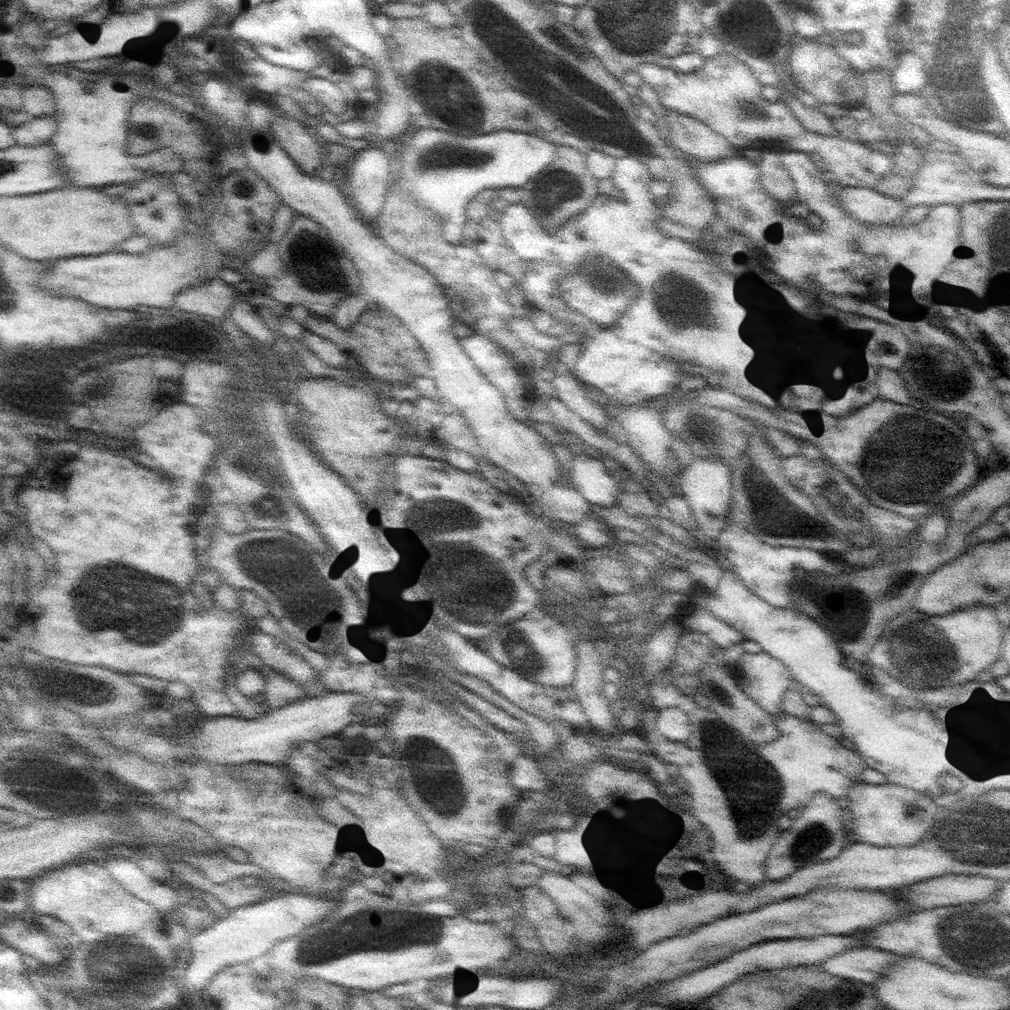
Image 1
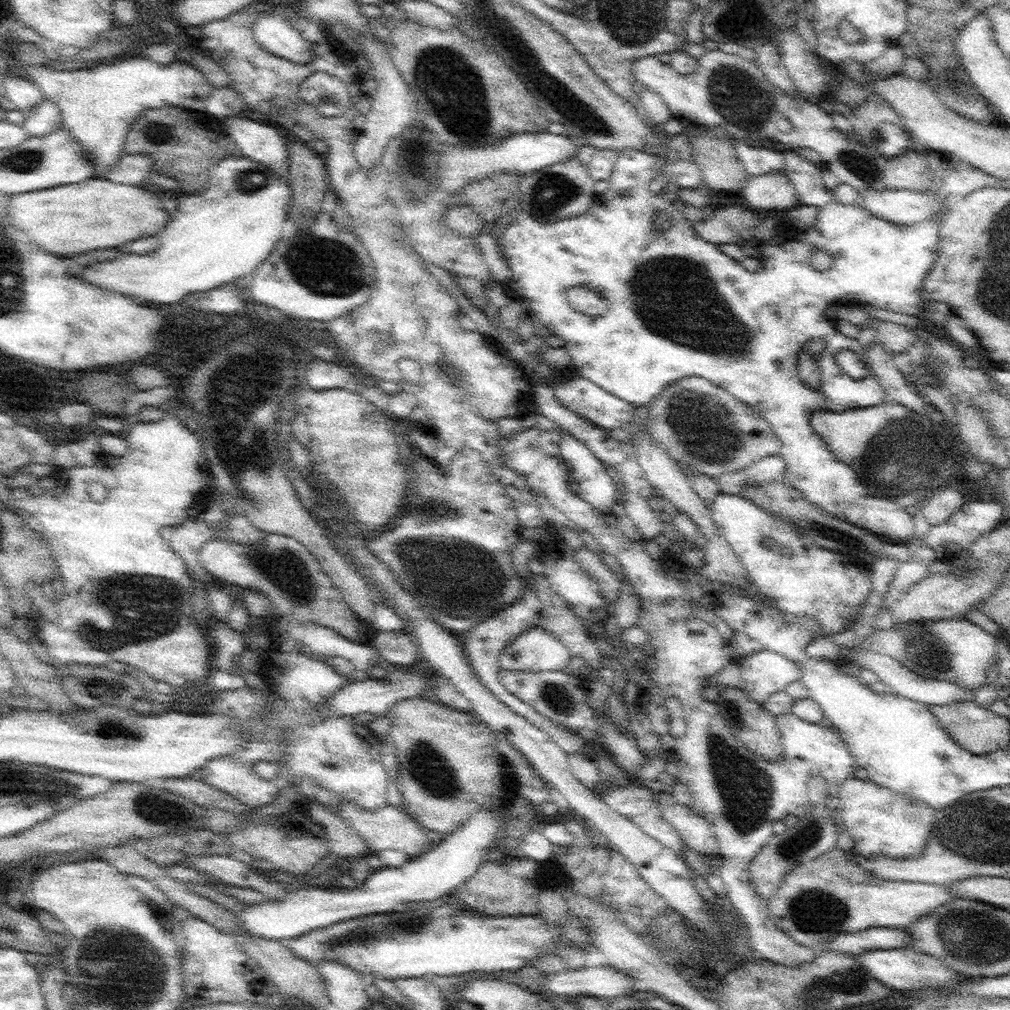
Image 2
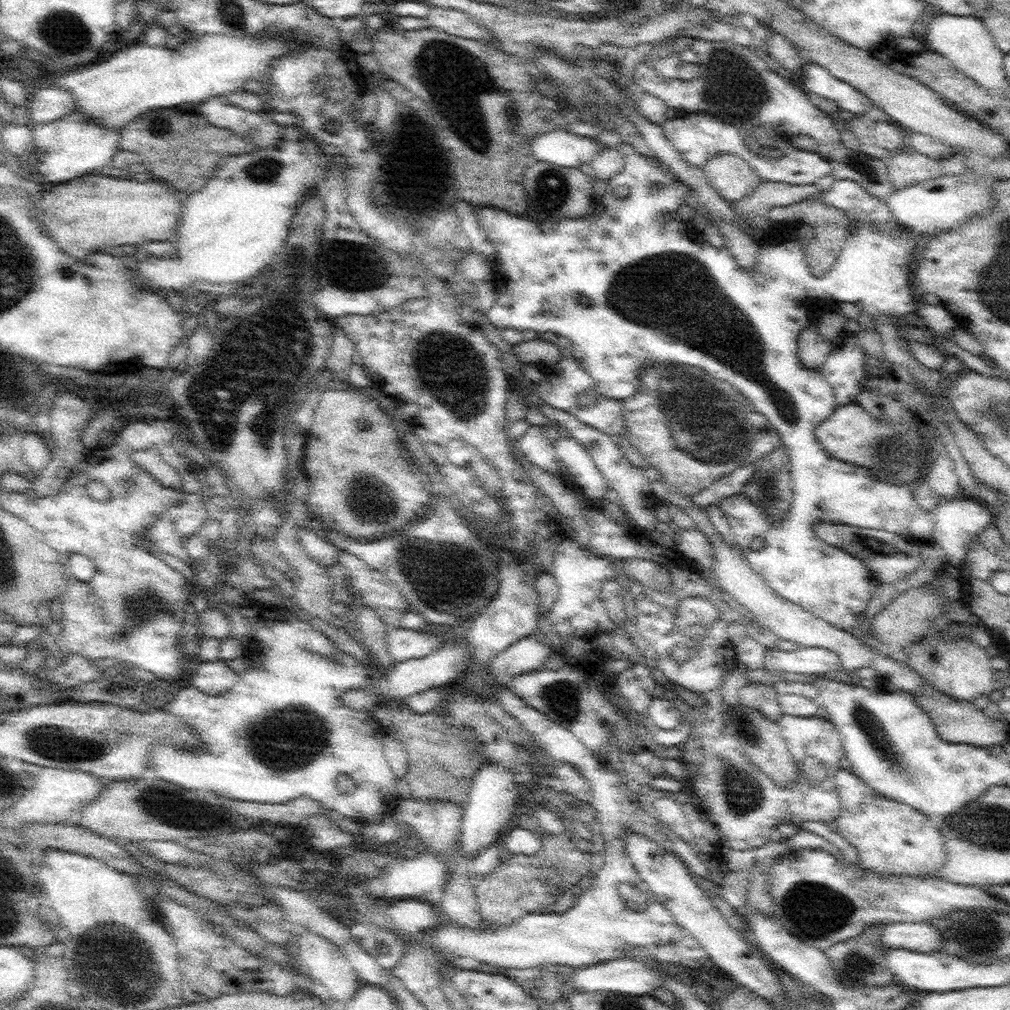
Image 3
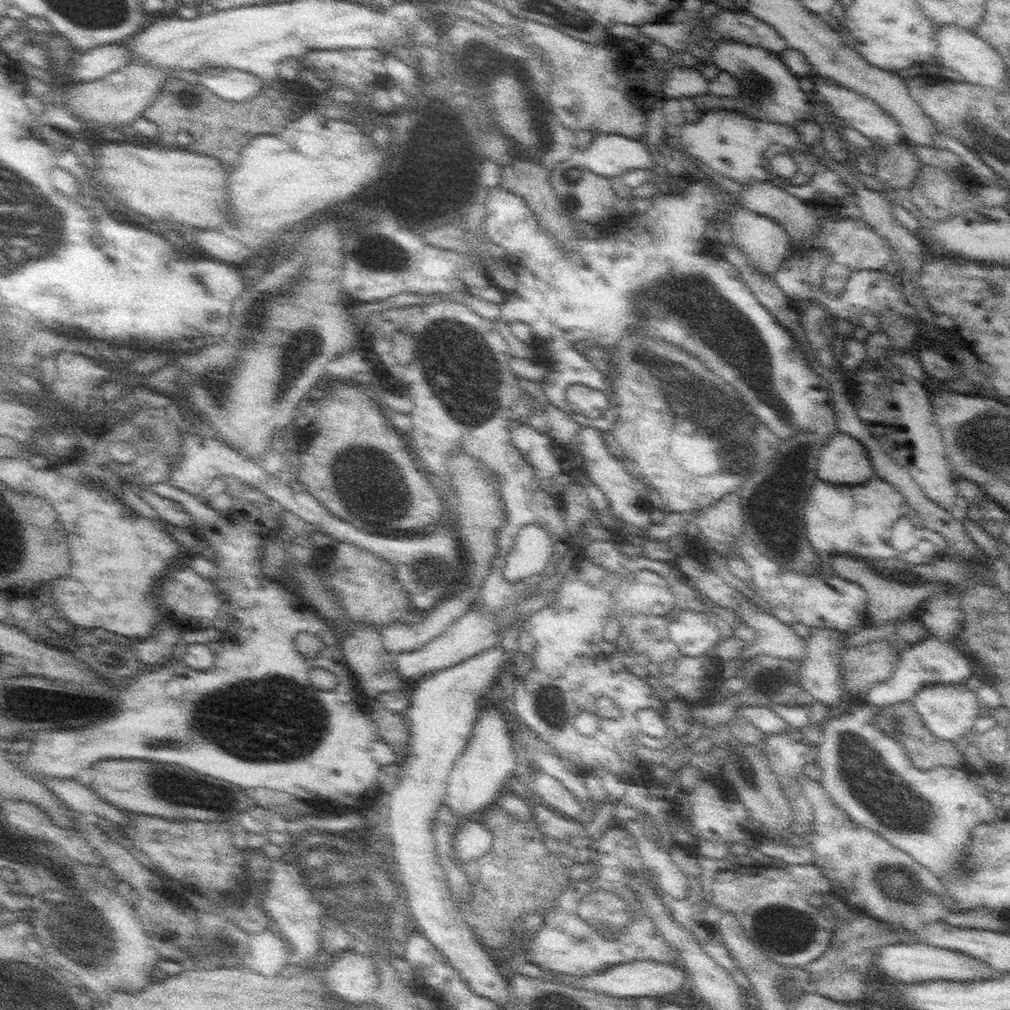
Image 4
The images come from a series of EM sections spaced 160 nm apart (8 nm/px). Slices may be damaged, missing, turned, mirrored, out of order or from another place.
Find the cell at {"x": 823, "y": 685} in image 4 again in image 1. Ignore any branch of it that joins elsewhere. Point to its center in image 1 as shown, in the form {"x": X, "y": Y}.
{"x": 766, "y": 680}

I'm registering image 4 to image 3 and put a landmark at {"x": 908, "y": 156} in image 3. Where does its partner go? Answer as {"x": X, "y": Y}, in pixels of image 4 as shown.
{"x": 931, "y": 185}

